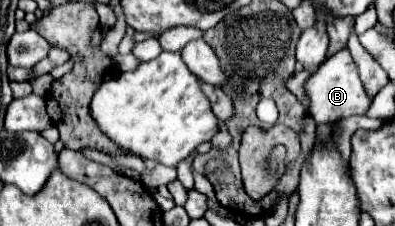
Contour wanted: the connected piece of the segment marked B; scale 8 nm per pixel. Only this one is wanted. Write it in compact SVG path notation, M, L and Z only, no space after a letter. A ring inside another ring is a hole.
M341 49L339 53L331 55L305 83L307 95L311 99L308 112L317 125L321 123L335 123L337 119L349 117L349 115L367 115L371 107L371 97L367 95L367 89L363 81L359 79L357 65L353 57L349 55L349 49Z

